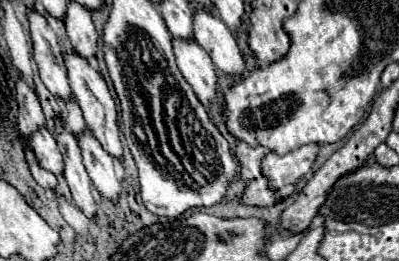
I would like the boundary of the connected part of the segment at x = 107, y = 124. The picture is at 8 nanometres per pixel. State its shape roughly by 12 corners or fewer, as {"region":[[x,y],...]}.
{"region":[[64,51],[70,89],[88,129],[122,157],[108,83],[86,57]]}

